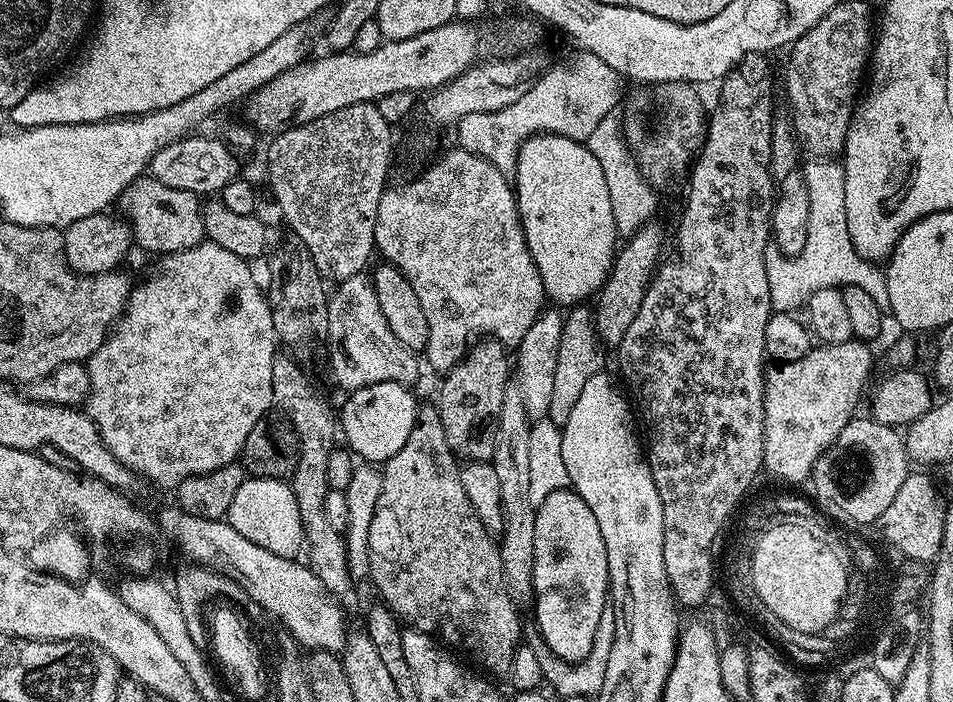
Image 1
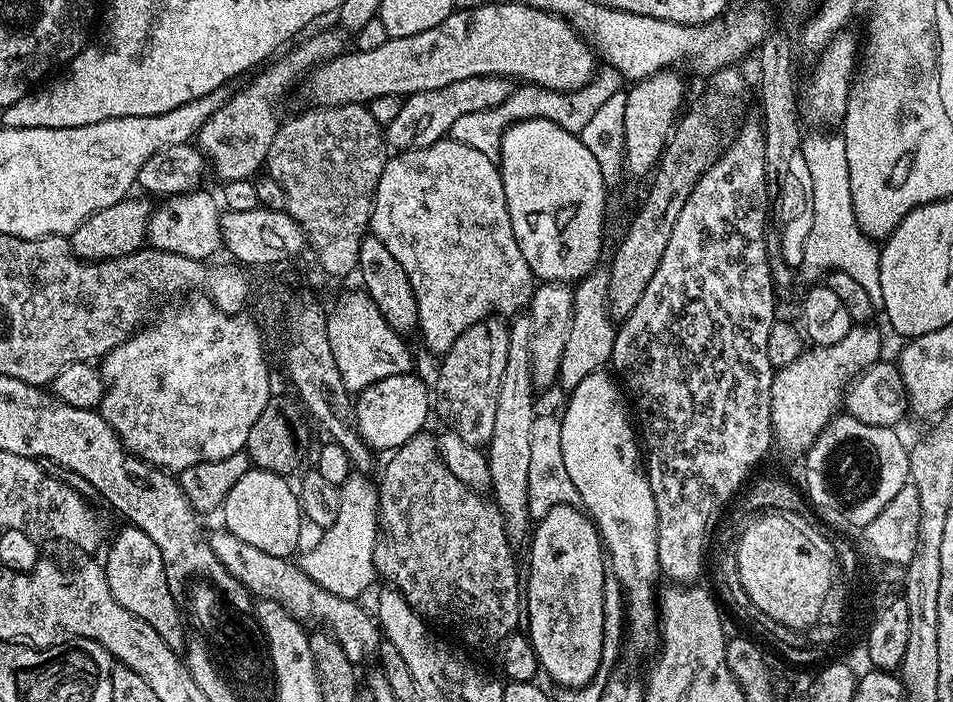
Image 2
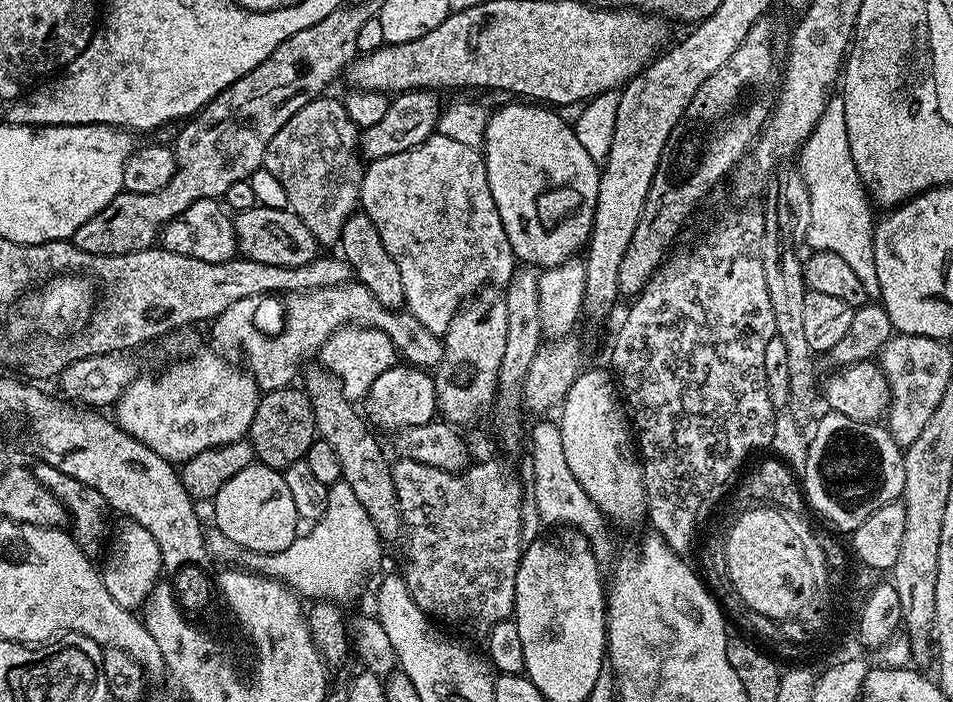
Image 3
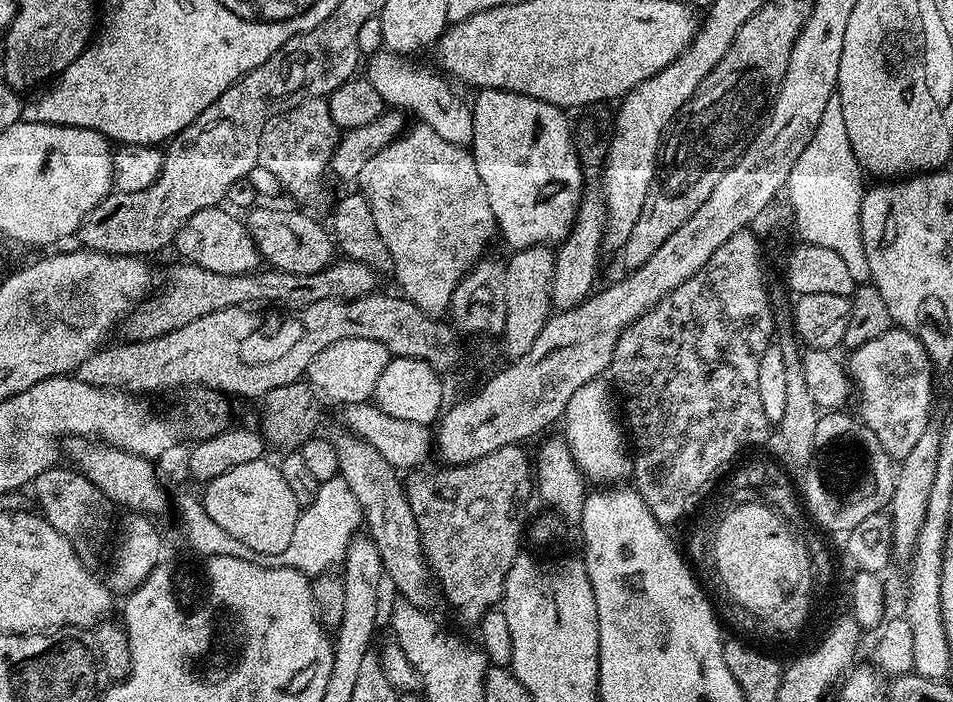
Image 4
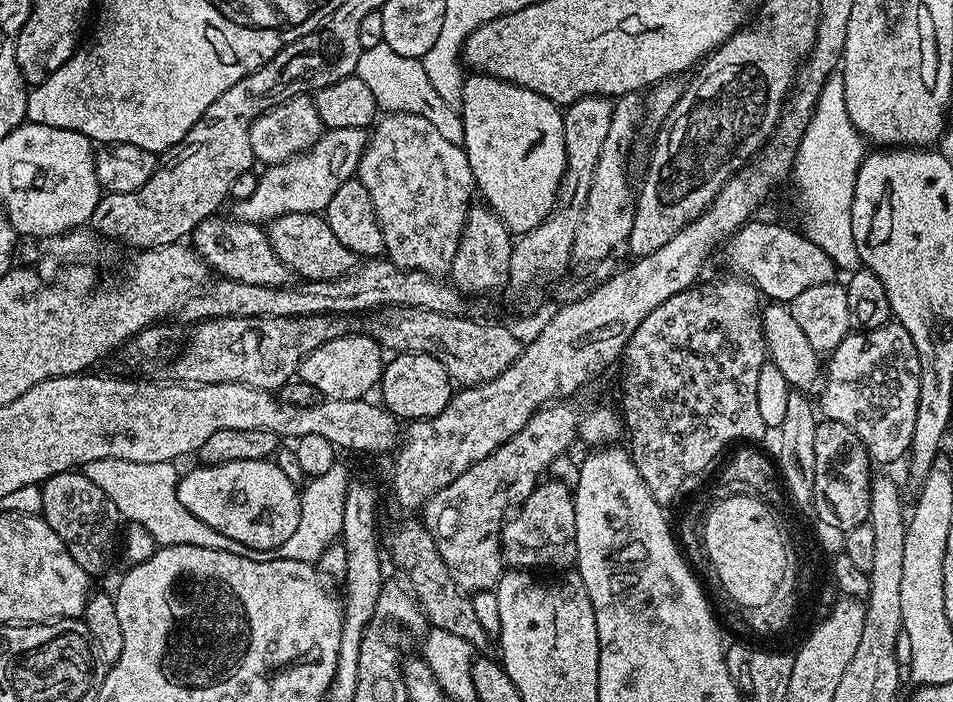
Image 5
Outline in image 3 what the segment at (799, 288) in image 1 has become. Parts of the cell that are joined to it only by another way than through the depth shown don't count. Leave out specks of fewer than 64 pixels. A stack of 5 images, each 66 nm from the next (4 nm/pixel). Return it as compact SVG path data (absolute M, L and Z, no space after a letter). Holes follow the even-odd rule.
M829 99L822 118L818 118L818 126L814 126L810 138L806 138L799 150L799 160L798 171L810 196L810 224L804 236L806 244L809 244L812 252L838 254L838 258L842 258L850 270L854 270L862 286L866 286L869 301L879 301L878 270L874 270L872 246L874 210L850 154L843 99Z

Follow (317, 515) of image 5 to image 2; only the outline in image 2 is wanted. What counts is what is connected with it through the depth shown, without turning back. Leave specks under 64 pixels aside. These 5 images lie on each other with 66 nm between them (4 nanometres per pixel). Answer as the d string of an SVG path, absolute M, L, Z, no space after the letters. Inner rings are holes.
M353 474L346 478L346 482L339 485L340 505L336 508L333 524L323 529L322 537L304 557L298 560L299 568L313 580L318 586L330 590L338 598L359 601L360 595L378 580L376 563L374 562L374 546L378 535L378 513L380 510L380 498L375 483L368 481L364 474Z

